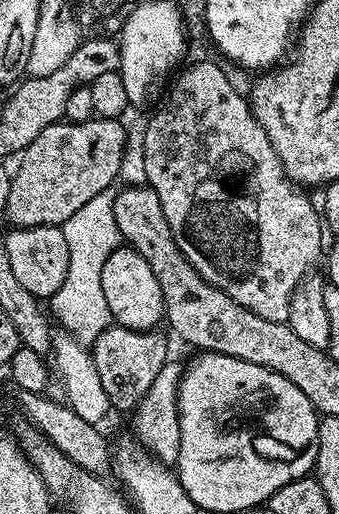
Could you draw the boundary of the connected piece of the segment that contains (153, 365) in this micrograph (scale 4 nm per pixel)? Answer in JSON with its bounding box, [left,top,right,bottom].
[91,325,170,413]

